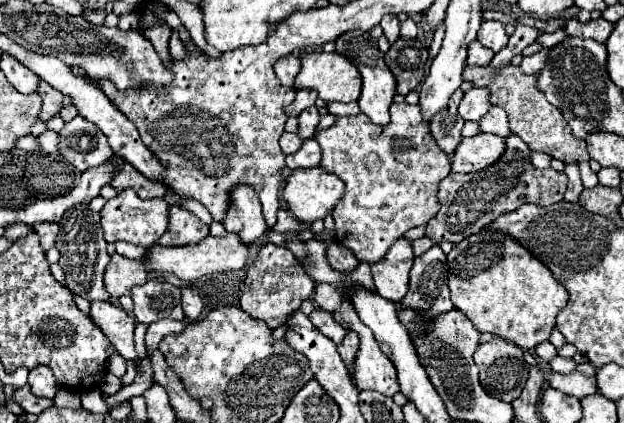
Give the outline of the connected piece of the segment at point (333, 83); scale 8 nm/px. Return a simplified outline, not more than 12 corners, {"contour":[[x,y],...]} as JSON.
{"contour":[[336,52],[302,58],[296,88],[356,102],[362,76]]}

